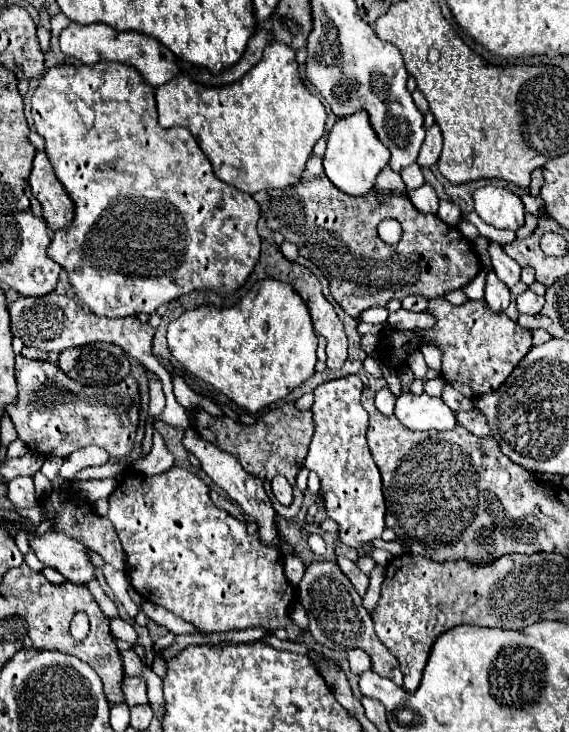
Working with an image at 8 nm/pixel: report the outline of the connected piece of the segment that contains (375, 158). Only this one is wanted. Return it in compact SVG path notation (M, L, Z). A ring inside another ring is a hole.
M359 110L343 120L337 120L327 134L327 150L323 156L323 166L327 178L349 196L363 196L375 186L377 174L389 164L389 148L375 136L371 128L367 110Z

